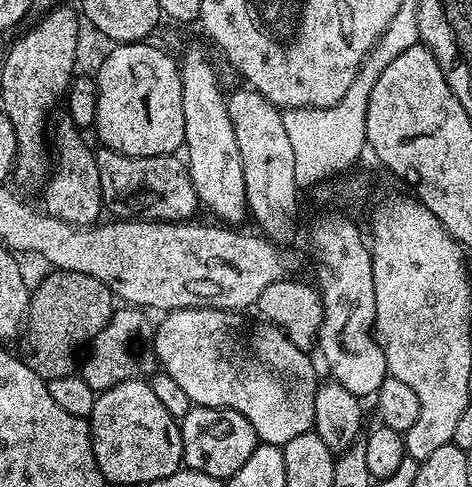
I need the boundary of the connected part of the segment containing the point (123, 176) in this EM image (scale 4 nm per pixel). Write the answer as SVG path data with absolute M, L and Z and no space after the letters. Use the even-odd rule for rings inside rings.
M100 147L95 152L97 174L101 174L104 205L120 204L124 213L144 220L187 222L195 211L200 211L199 196L187 173L187 165L178 155L126 156Z

